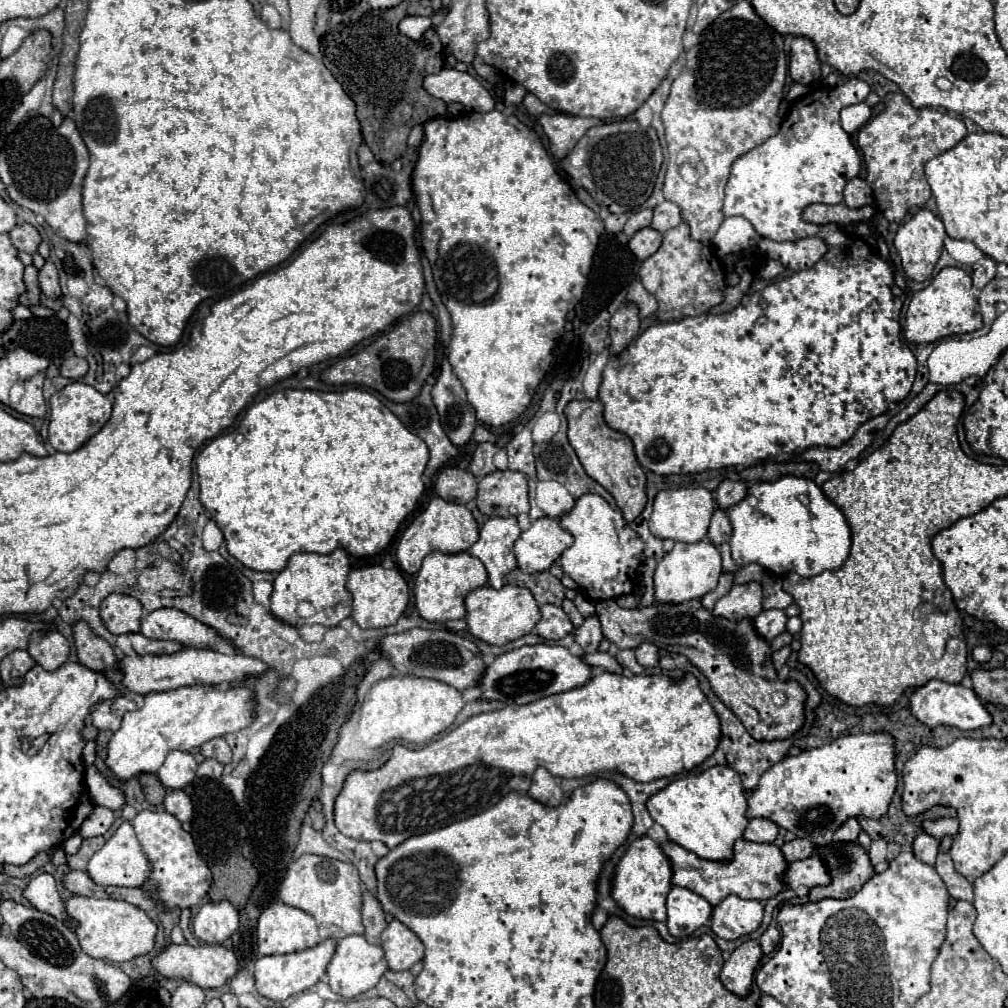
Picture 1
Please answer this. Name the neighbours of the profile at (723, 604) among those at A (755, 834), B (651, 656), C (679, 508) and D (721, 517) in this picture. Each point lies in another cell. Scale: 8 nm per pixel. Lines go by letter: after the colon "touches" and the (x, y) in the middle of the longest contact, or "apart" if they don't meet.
A: apart
B: apart
C: apart
D: apart

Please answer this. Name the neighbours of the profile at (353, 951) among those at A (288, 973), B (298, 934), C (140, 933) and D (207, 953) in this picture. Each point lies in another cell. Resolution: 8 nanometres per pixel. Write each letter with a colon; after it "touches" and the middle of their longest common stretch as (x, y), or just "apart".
A: touches (331, 956)
B: apart
C: apart
D: apart

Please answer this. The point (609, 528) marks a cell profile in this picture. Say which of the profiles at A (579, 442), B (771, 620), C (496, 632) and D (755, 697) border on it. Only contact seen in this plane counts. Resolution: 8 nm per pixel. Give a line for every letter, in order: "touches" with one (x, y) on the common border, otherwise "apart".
A: touches (622, 515)
B: apart
C: apart
D: touches (604, 599)

